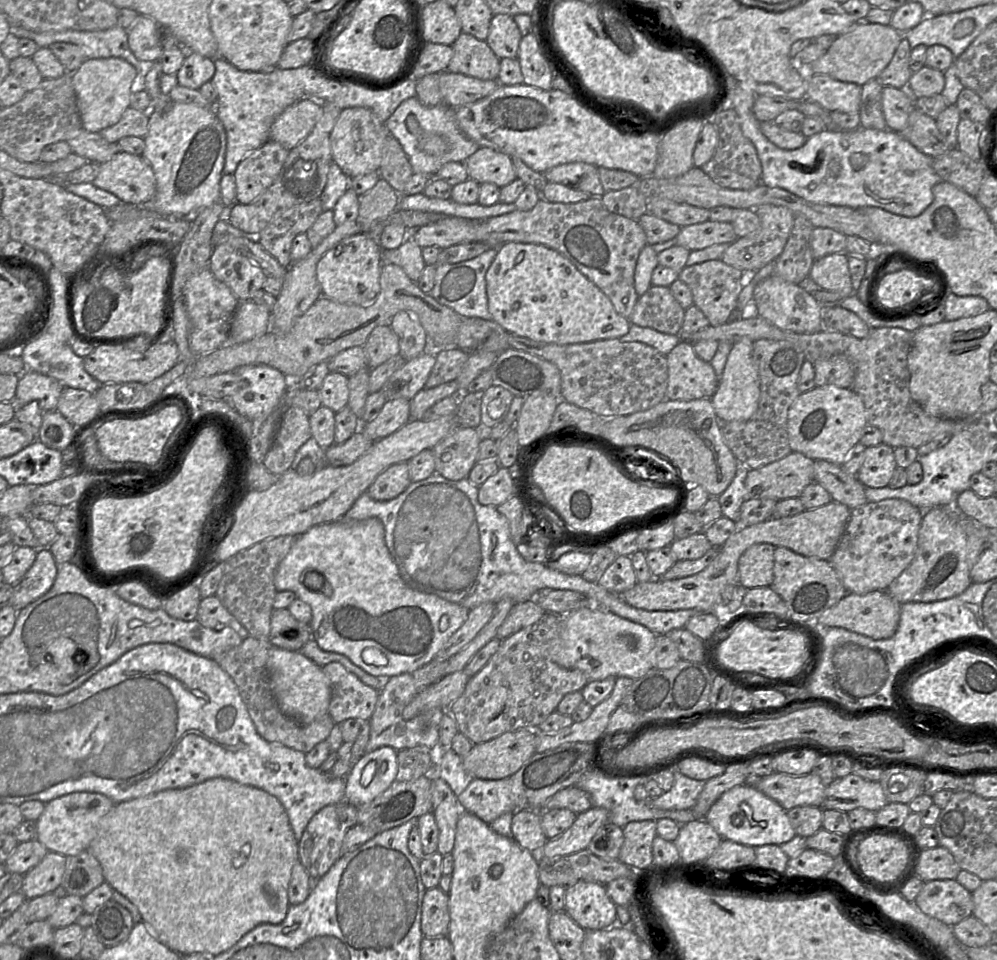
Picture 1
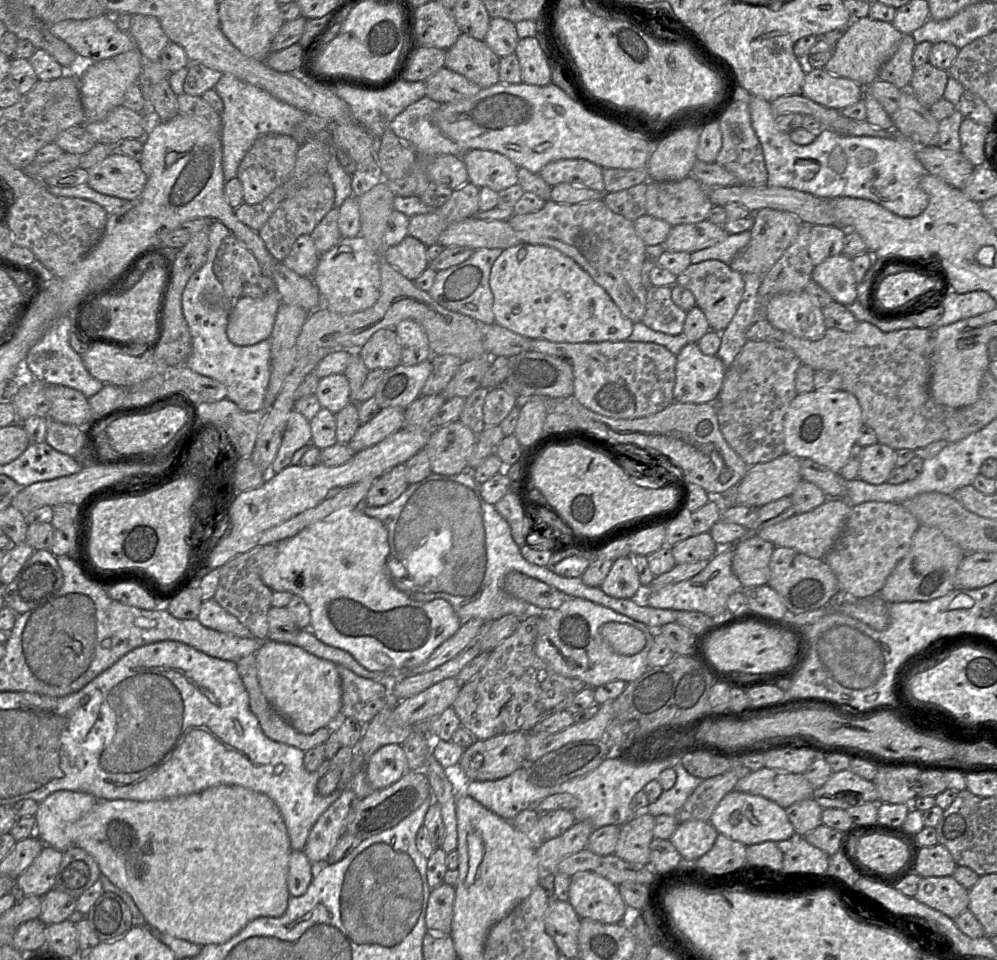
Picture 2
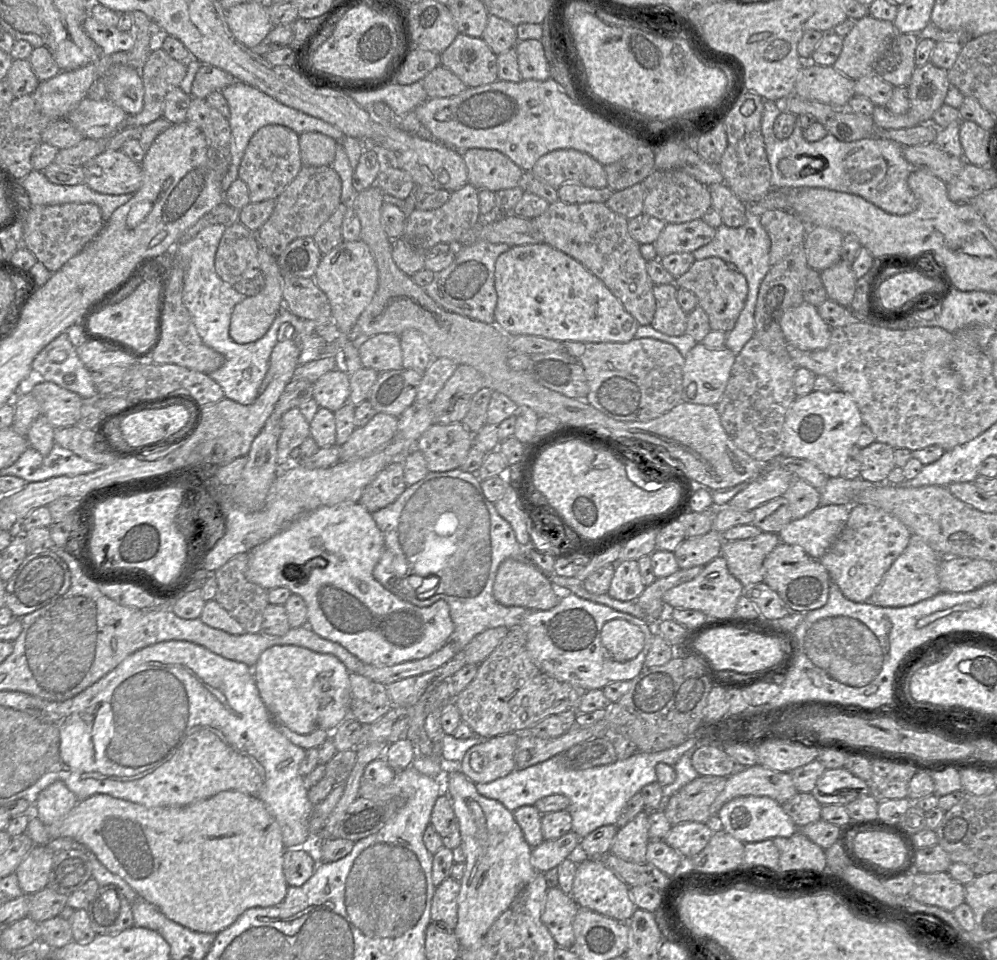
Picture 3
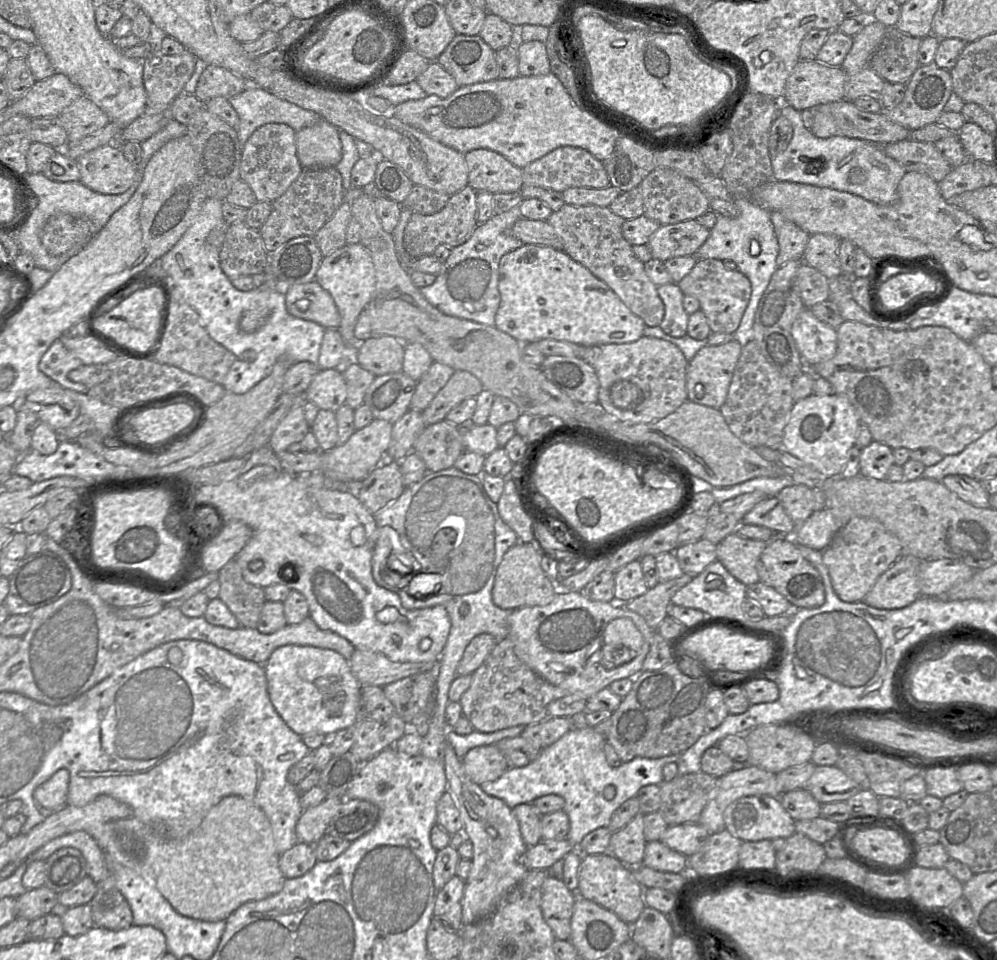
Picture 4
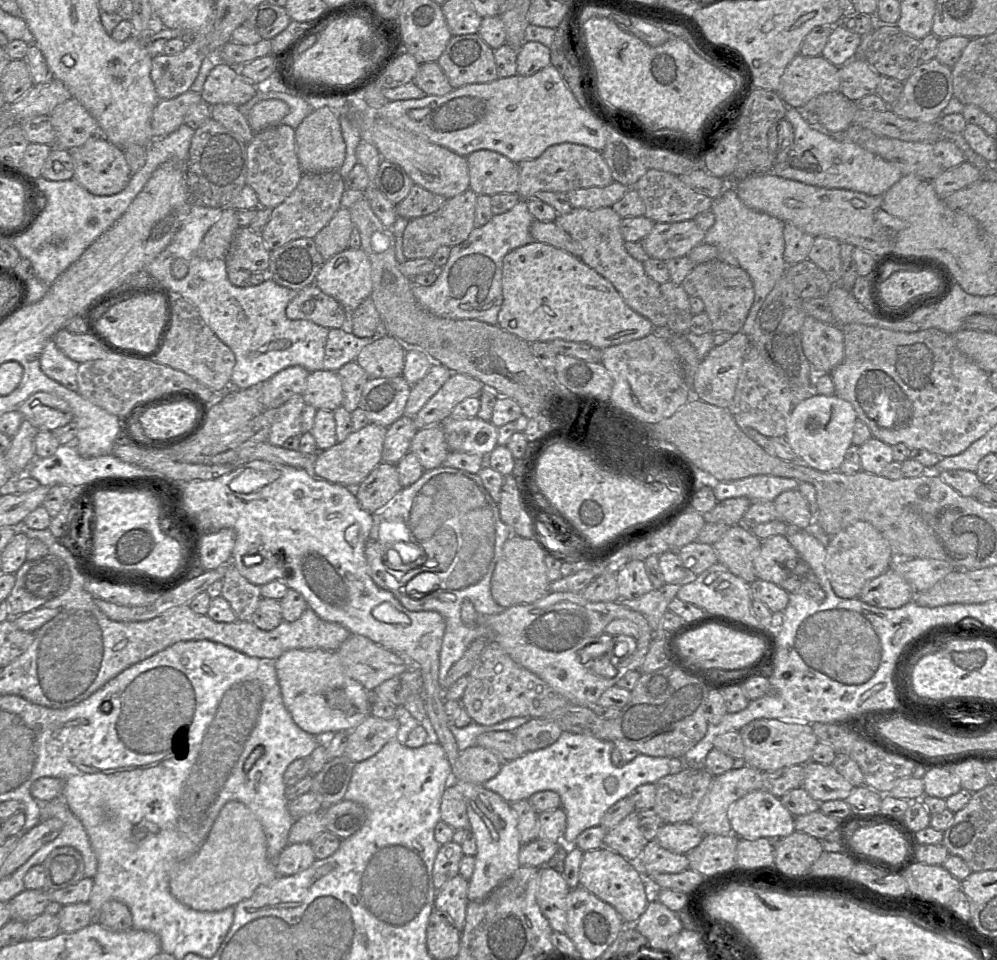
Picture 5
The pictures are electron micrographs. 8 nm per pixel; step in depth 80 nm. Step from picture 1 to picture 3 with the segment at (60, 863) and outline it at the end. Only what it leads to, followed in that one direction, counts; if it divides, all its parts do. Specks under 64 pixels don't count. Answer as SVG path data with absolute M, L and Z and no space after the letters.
M35 845L23 859L15 873L25 895L33 895L47 887L55 854L47 846Z

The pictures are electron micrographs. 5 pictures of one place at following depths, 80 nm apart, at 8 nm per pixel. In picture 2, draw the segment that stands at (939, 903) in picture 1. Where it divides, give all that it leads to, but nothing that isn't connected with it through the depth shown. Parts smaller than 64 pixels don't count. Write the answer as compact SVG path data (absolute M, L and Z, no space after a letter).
M952 876L921 878L914 897L951 919L967 910L969 904L969 890Z

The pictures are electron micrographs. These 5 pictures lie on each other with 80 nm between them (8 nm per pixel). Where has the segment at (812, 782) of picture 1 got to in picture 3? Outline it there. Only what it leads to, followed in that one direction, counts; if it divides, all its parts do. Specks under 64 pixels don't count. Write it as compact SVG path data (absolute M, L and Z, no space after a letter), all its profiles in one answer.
M755 764L741 772L733 772L726 779L724 789L710 806L710 823L716 826L716 815L722 806L739 796L767 796L780 804L798 793L788 772L781 772Z

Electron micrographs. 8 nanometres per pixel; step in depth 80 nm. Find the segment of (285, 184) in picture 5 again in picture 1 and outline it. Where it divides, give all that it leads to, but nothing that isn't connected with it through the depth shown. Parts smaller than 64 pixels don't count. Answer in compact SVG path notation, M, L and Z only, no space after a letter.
M272 140L249 153L233 174L236 202L249 204L262 195L275 181L288 155L289 150Z

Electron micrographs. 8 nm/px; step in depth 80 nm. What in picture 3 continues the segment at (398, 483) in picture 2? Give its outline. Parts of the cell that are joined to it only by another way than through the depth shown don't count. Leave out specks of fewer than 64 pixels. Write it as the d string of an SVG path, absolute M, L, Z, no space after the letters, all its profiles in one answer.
M394 460L366 486L359 503L374 513L395 502L407 486L403 463Z

